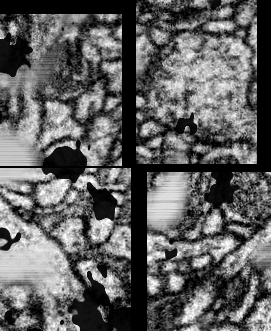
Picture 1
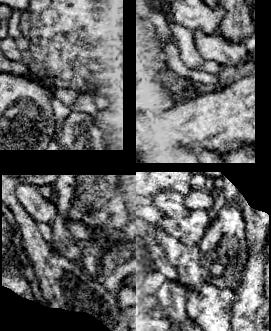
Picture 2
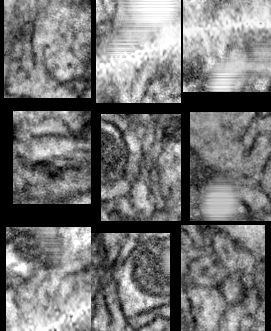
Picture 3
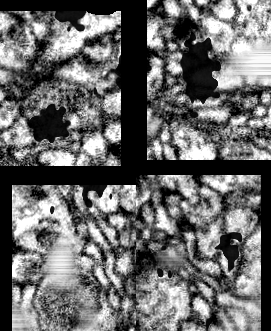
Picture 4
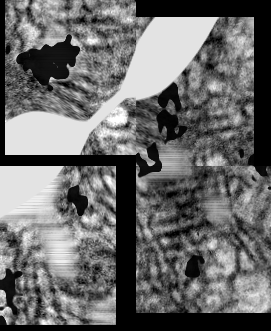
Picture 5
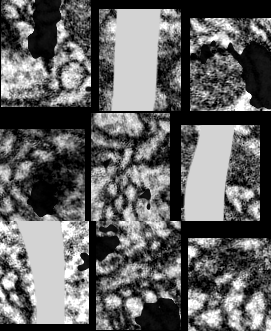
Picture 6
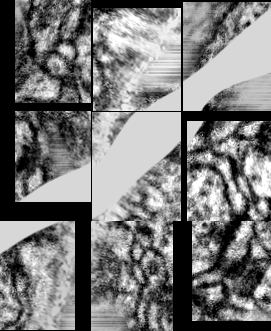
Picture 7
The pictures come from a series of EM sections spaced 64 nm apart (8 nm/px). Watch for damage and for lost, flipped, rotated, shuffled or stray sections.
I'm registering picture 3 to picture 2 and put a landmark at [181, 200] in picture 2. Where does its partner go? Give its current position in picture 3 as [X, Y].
[12, 316]

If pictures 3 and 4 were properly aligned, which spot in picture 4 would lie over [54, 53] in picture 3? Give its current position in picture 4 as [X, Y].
[169, 317]

